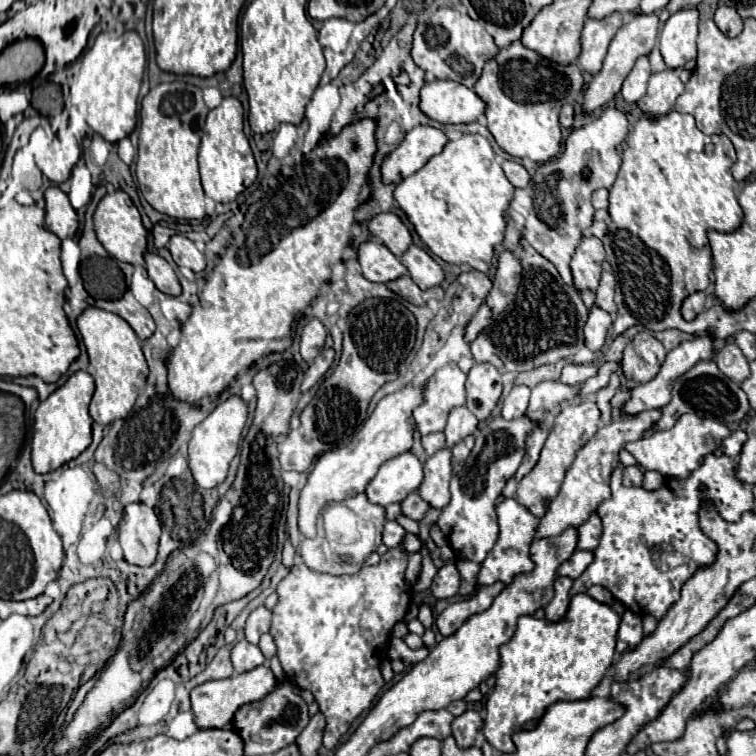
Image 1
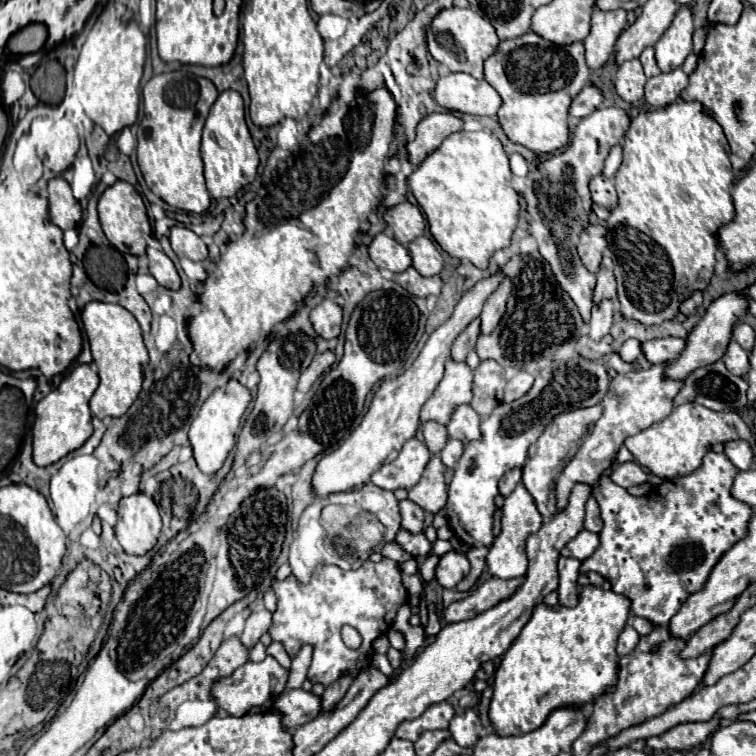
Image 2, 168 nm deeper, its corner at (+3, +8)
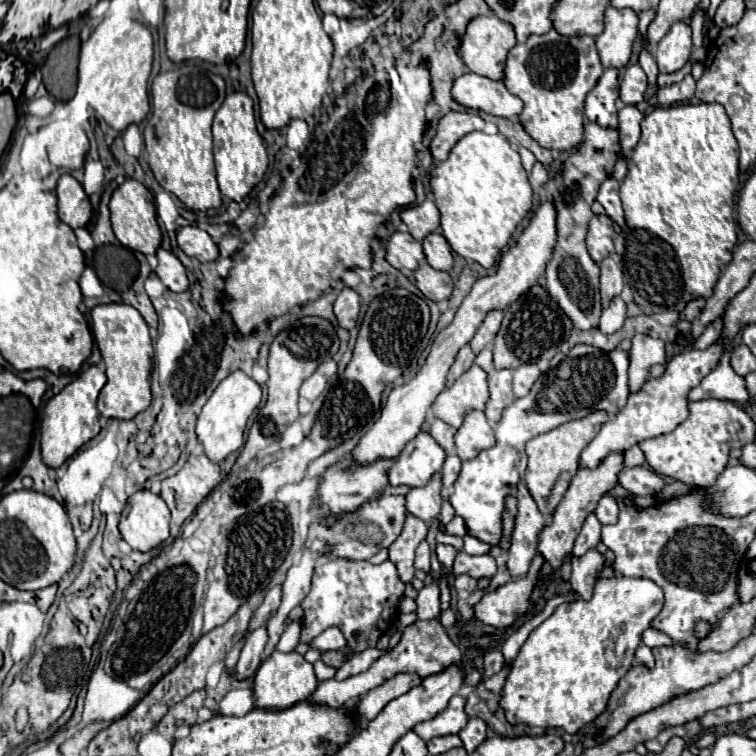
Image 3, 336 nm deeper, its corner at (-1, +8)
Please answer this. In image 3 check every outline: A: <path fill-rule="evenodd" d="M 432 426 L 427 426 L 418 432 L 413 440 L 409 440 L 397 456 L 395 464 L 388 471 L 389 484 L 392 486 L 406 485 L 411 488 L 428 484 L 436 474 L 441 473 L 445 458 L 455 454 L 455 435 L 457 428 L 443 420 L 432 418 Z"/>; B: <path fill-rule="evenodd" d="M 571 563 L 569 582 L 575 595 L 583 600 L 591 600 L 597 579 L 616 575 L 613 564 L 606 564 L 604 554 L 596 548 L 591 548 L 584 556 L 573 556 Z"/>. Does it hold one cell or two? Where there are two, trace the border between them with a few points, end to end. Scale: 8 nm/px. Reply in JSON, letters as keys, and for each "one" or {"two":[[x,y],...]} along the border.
{"A":{"two":[[428,429],[431,437],[447,454]]},"B":"one"}

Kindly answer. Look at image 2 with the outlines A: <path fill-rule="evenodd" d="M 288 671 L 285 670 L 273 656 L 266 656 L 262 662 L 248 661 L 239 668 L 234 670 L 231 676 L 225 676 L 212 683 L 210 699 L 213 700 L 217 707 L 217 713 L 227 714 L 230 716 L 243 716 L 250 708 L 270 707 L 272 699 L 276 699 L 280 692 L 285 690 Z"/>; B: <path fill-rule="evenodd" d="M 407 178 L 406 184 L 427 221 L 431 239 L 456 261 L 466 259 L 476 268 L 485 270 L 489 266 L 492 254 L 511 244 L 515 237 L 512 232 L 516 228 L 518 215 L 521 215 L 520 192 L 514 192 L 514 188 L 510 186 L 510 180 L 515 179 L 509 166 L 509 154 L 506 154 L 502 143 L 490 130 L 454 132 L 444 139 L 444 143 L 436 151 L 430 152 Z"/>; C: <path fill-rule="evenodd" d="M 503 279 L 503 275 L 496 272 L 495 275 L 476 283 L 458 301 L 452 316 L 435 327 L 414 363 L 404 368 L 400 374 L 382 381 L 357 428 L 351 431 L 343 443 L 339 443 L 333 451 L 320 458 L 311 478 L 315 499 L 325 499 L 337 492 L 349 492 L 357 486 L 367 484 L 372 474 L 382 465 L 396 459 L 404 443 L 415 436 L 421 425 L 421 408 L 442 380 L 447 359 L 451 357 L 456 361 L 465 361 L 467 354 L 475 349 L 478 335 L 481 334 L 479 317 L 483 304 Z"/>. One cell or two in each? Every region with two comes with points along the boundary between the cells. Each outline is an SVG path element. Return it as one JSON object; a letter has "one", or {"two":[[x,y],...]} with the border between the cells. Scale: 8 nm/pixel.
{"A":"one","B":"one","C":{"two":[[478,317],[453,340],[450,347],[451,356]]}}

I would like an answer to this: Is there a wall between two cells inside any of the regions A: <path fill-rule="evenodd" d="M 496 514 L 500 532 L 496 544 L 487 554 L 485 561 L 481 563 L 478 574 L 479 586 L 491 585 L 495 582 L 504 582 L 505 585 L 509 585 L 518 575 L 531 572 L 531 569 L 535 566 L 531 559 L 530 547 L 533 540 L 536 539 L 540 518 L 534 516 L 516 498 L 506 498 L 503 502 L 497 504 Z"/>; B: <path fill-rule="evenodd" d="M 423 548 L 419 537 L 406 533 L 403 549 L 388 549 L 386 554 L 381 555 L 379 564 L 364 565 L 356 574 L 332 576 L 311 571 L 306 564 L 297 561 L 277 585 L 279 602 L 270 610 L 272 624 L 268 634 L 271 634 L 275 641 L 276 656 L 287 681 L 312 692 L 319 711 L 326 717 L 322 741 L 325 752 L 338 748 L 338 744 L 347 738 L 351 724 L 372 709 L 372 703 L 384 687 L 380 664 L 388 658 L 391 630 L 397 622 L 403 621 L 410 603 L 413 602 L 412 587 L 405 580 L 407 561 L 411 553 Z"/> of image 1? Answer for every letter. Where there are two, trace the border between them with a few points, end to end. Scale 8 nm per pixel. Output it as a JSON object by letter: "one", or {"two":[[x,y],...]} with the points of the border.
{"A":"one","B":"one"}

